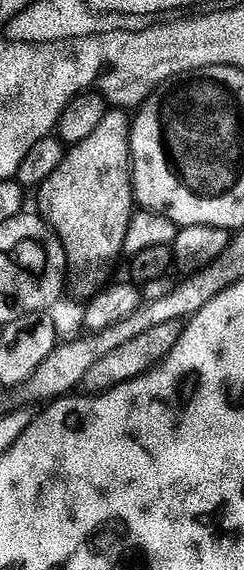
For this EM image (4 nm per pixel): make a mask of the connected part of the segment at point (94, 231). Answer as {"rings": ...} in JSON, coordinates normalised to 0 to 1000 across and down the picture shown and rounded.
{"rings":[[[512,193],[434,195],[422,214],[389,221],[389,230],[340,249],[295,254],[270,265],[254,288],[168,326],[148,332],[160,377],[266,433],[275,458],[275,498],[316,519],[377,523],[414,511],[434,496],[430,475],[475,449],[508,439],[508,419],[553,374],[545,340],[545,289],[529,279],[529,226],[537,204]]]}

